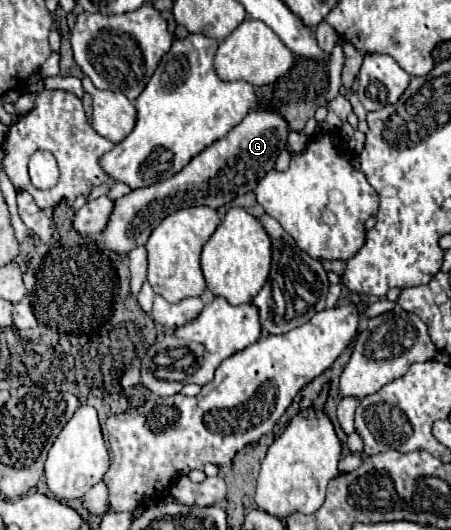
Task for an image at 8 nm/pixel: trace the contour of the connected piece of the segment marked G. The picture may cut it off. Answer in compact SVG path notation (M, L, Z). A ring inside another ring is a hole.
M252 110L222 140L216 140L212 146L194 156L176 176L140 190L132 190L130 194L116 200L108 224L102 230L102 242L120 258L126 258L134 248L144 246L148 242L152 230L162 218L166 218L168 212L202 204L210 208L220 208L224 204L230 204L238 194L254 192L258 180L274 168L280 150L286 146L288 132L288 124L276 112Z

